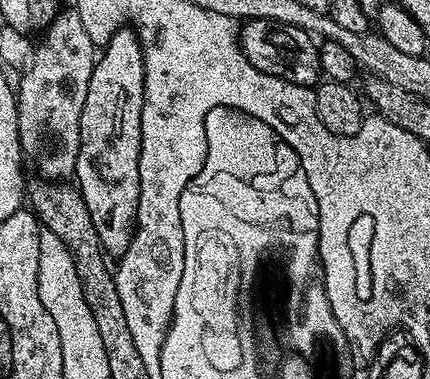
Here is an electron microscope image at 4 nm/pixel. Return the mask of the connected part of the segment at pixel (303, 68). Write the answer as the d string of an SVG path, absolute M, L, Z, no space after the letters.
M248 20L241 25L240 43L243 54L256 70L305 88L319 83L322 67L318 61L318 44L310 33L275 20Z

